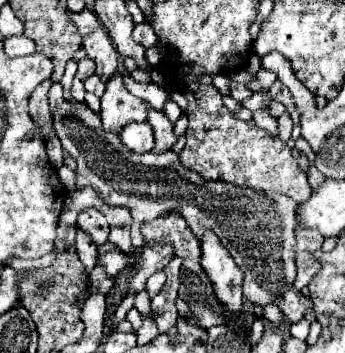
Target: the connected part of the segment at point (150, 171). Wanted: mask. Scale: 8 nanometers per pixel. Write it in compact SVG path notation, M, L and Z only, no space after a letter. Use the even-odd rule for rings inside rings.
M60 83L52 85L48 101L54 115L54 131L62 141L62 149L66 149L78 163L76 189L90 185L108 205L126 207L136 223L164 217L166 211L180 213L194 235L200 235L200 227L212 227L244 271L244 297L248 301L258 307L278 305L292 323L298 323L304 317L304 311L310 309L312 303L294 289L296 201L284 195L278 195L278 201L270 201L266 195L260 195L260 191L200 179L196 171L180 167L178 155L172 151L164 151L160 155L132 153L120 143L116 133L106 133L102 129L100 115L92 113L86 103L78 103L74 107L72 101L66 101Z

